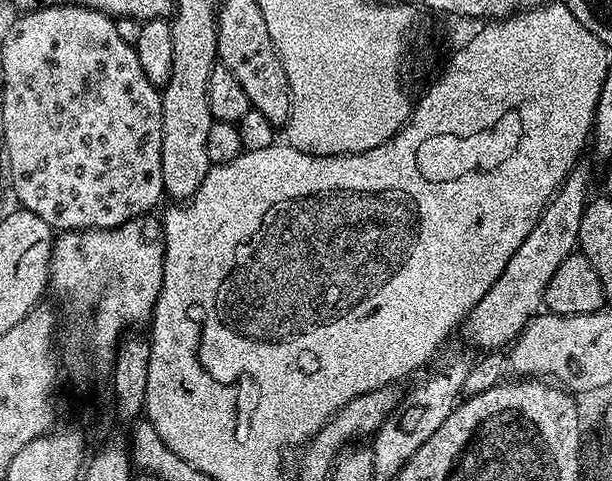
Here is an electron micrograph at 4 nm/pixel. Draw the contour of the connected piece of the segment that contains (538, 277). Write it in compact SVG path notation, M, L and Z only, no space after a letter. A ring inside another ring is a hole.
M584 164L572 167L566 180L560 185L556 195L548 201L538 224L530 228L530 236L522 240L518 252L510 256L510 264L494 280L490 292L478 300L478 304L464 319L462 331L477 346L480 352L500 352L511 347L512 343L524 333L528 322L541 313L544 306L546 284L550 284L550 276L558 272L558 264L566 260L577 249L580 241L580 225L582 212L589 201L588 181L592 178Z

